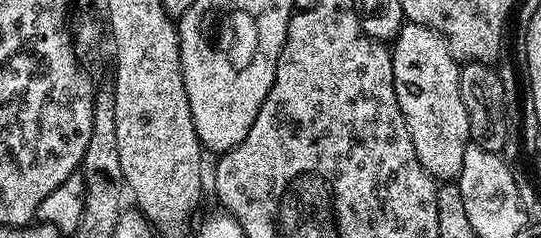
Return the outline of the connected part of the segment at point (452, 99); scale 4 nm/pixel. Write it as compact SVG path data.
M406 22L391 43L393 84L399 109L411 133L411 145L437 181L453 181L463 169L463 153L471 145L467 109L463 105L459 77L461 67L437 32L423 23Z

